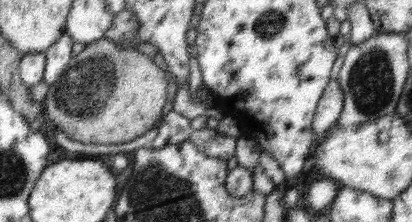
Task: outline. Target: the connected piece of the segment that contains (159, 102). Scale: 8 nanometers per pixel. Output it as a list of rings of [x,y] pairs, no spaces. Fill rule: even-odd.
[[[102,38],[85,45],[77,56],[72,56],[66,71],[59,80],[50,85],[46,94],[44,112],[54,125],[70,140],[86,144],[118,144],[130,142],[148,130],[163,117],[163,108],[168,100],[168,77],[158,68],[153,58],[136,49]]]

